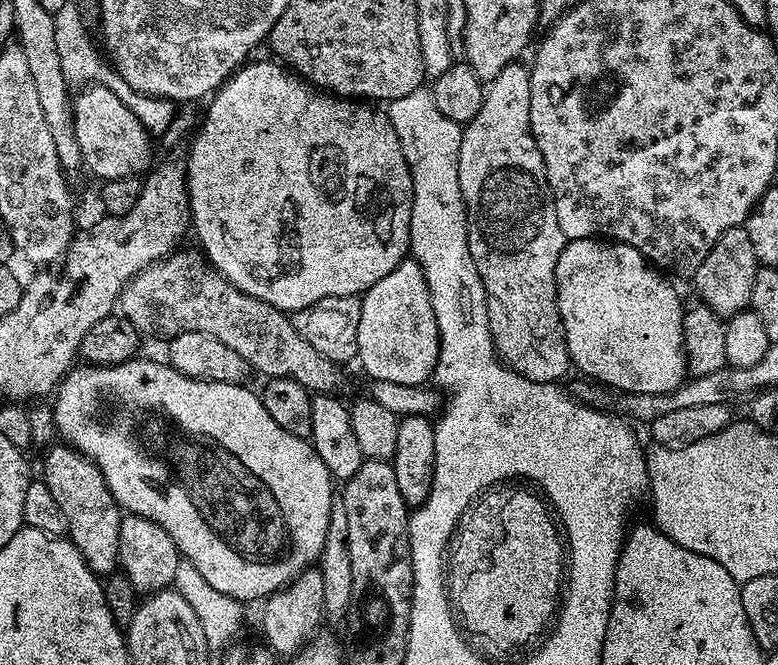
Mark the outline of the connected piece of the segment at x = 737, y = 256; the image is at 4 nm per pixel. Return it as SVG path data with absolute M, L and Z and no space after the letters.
M742 226L726 230L726 234L722 234L722 238L714 242L714 250L706 254L702 266L698 266L694 277L696 292L700 295L697 297L722 318L729 318L743 312L752 303L757 267L750 234Z

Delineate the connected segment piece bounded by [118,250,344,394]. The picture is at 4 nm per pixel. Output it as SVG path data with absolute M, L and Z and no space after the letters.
M203 251L180 252L165 256L163 260L143 268L128 285L120 291L118 301L119 311L130 322L134 322L136 329L145 337L164 336L171 338L187 332L201 332L218 338L218 342L226 342L230 350L242 354L249 369L258 371L264 378L285 376L294 378L296 382L307 388L313 394L336 394L344 384L344 376L336 361L329 356L323 356L299 334L292 324L292 316L286 312L279 312L274 306L238 290L223 276L218 269L208 263Z

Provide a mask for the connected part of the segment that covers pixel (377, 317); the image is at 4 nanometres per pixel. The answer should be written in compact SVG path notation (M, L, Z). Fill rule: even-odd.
M405 258L386 278L378 278L378 282L363 293L360 304L358 364L374 380L424 384L440 357L440 335L422 266L415 258Z

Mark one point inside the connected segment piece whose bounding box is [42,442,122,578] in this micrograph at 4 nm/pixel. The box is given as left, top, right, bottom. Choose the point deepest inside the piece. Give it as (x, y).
(92, 514)

